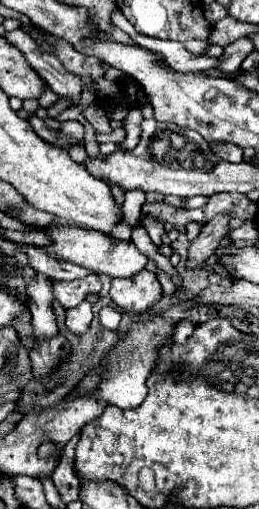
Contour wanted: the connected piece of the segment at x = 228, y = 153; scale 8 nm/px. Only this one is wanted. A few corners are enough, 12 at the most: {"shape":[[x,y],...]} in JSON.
{"shape":[[215,146],[215,154],[227,162],[241,162],[243,150],[237,146]]}

